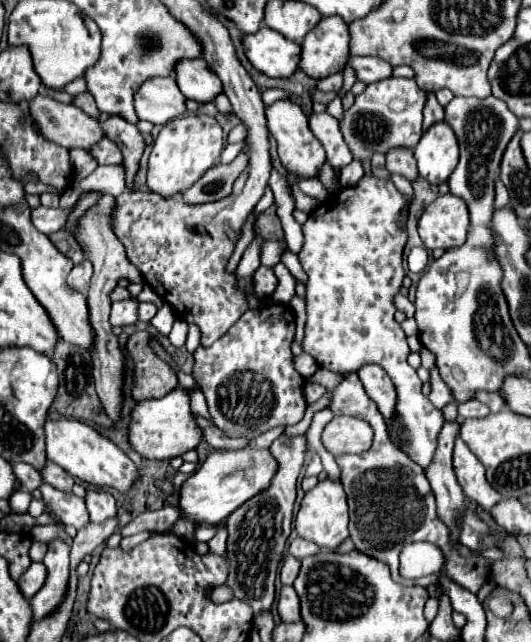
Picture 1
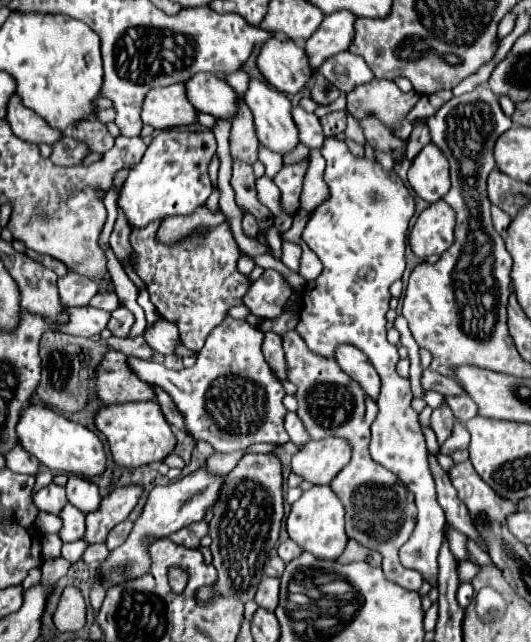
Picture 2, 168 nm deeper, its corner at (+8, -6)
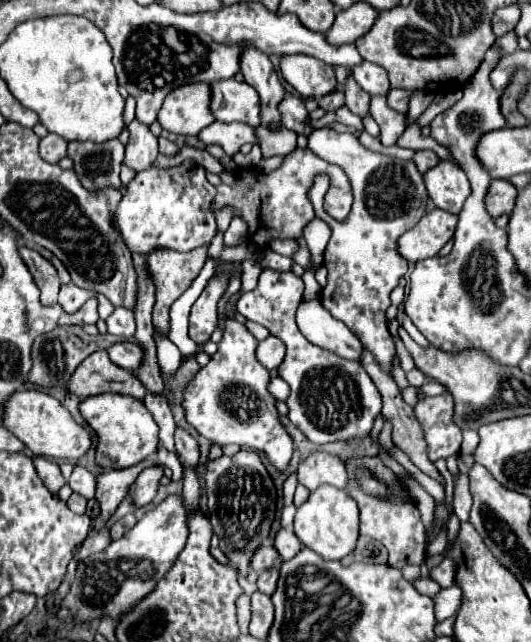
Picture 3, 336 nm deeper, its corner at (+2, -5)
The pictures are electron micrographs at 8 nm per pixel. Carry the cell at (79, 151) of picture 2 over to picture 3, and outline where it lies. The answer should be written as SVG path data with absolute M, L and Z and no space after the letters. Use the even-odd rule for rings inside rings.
M49 133L39 143L39 153L47 163L57 163L67 155L67 141L55 133Z

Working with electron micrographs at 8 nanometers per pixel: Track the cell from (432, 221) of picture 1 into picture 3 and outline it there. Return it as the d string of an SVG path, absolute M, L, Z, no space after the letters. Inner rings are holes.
M433 209L407 233L399 237L399 253L409 261L417 263L427 257L435 257L441 247L453 239L457 217L443 209Z

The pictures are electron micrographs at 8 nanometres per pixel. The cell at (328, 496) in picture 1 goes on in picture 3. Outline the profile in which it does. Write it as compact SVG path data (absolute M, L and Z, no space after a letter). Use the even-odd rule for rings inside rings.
M331 485L315 489L295 513L295 535L303 541L303 545L313 549L325 561L343 559L345 555L353 553L359 539L359 509L355 499L351 499L345 489Z

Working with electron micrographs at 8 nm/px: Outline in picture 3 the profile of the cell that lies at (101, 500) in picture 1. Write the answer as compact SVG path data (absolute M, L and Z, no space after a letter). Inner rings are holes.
M75 465L73 467L73 473L69 477L69 485L75 493L91 499L95 495L95 475L91 475L85 467L81 465Z

